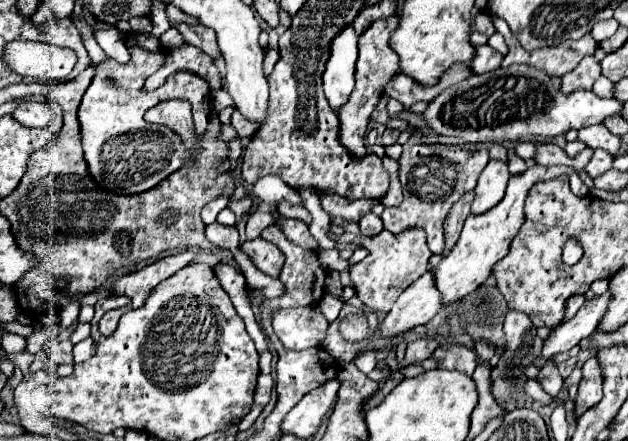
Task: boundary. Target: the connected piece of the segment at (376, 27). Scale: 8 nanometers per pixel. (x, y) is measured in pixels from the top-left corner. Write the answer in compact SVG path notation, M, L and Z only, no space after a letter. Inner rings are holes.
M395 16L381 18L381 20L375 20L359 36L359 60L357 60L357 72L355 72L357 84L355 84L355 90L351 92L349 100L339 108L341 142L345 144L345 148L349 152L353 152L353 156L365 156L365 140L363 140L363 136L367 132L367 124L369 124L371 112L379 104L381 88L385 88L389 78L393 78L397 74L397 70L399 70L399 56L389 46L391 32L397 28L397 24L399 24L399 18L395 18Z

